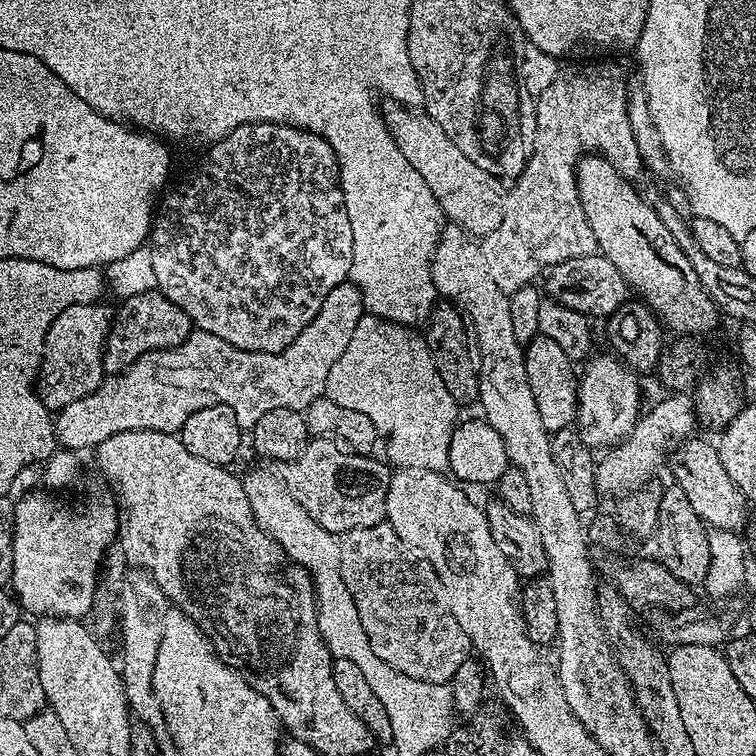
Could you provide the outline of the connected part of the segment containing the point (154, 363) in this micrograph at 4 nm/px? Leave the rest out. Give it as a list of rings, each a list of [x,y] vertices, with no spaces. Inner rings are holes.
[[[355,284],[350,288],[334,286],[320,313],[283,352],[242,350],[223,341],[217,335],[197,329],[176,348],[163,348],[140,355],[122,373],[105,377],[98,390],[91,393],[94,406],[86,406],[68,428],[67,448],[75,452],[82,452],[84,448],[92,450],[110,436],[130,430],[146,429],[176,434],[190,414],[197,413],[206,406],[218,404],[234,409],[235,420],[242,430],[250,430],[263,414],[276,409],[305,411],[313,401],[323,397],[326,378],[329,377],[331,367],[350,344],[354,326],[358,326],[361,316],[365,315],[364,300],[362,298],[356,300],[357,292],[352,292],[355,286]]]

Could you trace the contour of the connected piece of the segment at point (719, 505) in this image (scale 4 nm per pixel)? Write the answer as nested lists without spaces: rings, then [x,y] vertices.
[[[686,439],[679,446],[671,449],[672,480],[686,492],[695,513],[701,517],[709,529],[717,528],[737,534],[743,533],[750,505],[745,500],[742,490],[734,486],[730,474],[726,474],[726,466],[722,466],[722,462],[719,461],[717,445],[696,439]]]

